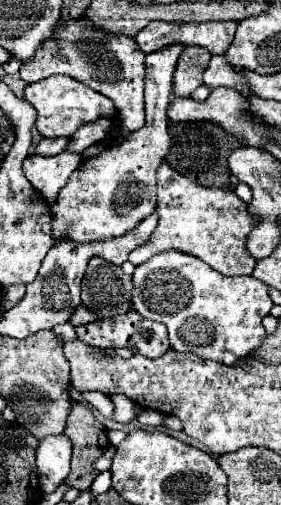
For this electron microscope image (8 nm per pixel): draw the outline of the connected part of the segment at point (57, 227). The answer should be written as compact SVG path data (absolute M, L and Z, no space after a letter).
M174 43L156 53L146 55L146 125L120 143L104 149L98 157L90 161L82 161L82 165L72 173L68 183L58 193L56 203L52 205L52 235L70 237L74 241L102 241L108 237L118 237L128 233L138 221L148 217L156 207L156 171L164 161L170 149L170 135L168 135L168 105L172 101L172 75L176 69L176 61L182 53L182 45Z

